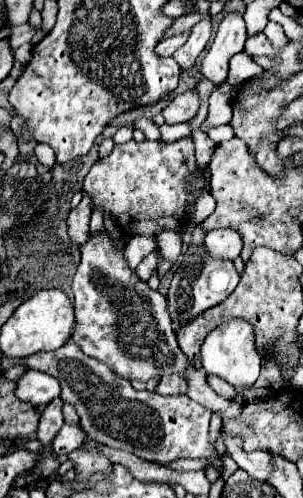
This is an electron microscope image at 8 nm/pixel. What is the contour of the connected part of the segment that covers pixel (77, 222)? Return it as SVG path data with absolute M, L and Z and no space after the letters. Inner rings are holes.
M83 192L83 198L79 205L70 211L68 215L68 235L72 233L72 245L82 247L82 243L86 243L88 235L88 223L90 223L90 215L92 215L92 198L88 193Z

